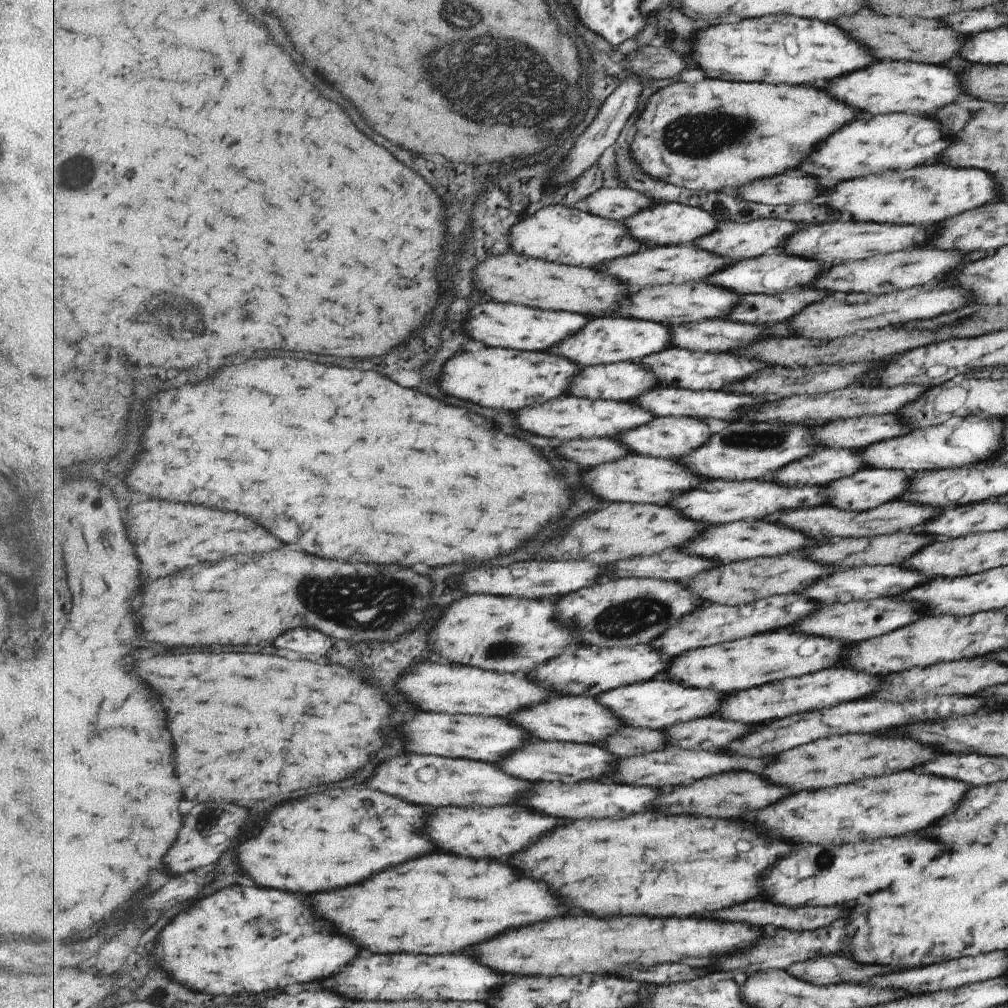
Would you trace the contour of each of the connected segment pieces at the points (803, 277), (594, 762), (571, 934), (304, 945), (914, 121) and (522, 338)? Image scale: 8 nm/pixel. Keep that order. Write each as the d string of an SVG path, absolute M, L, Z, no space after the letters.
M767 252L765 255L743 259L740 261L735 261L733 265L727 265L726 269L718 270L717 273L710 274L710 277L707 277L706 280L701 280L707 283L713 283L721 288L726 288L736 292L740 295L746 295L749 293L761 293L761 294L770 294L776 295L787 292L788 290L794 289L795 287L807 287L810 286L811 281L817 276L823 269L818 262L796 257L793 255L788 255L783 252Z
M531 738L521 749L514 750L511 758L503 758L497 763L507 774L515 774L515 778L541 782L564 782L575 784L591 779L610 780L618 765L619 758L611 754L599 744L568 743L563 741L544 741Z
M561 916L547 922L537 922L535 926L525 926L523 930L511 930L511 934L499 934L499 938L491 938L491 942L483 942L483 946L475 946L465 952L475 952L477 958L483 958L487 966L495 966L495 970L505 970L507 974L533 974L533 976L579 976L583 972L591 974L613 974L619 968L649 968L651 964L679 962L687 956L695 958L713 958L725 956L739 950L743 944L751 944L759 938L759 930L747 924L723 924L715 920L699 920L699 918L595 918L595 916Z
M233 886L233 888L225 888L217 894L211 894L211 896L205 896L197 902L197 906L193 904L189 910L181 912L181 916L177 916L163 932L161 932L161 944L157 940L157 946L153 948L153 956L157 962L161 962L163 970L169 972L169 976L181 984L185 984L187 988L191 990L197 990L197 992L207 992L207 994L243 994L243 992L255 992L255 994L261 994L261 992L273 992L273 990L281 990L285 986L291 986L291 984L309 984L309 982L315 982L315 980L321 980L321 978L329 978L333 974L337 974L345 964L351 962L351 958L355 958L359 954L359 948L353 944L353 940L345 938L343 934L337 932L337 928L325 920L317 920L315 914L311 912L311 908L299 900L295 894L289 894L289 892L281 892L281 890L269 890L269 888L243 888L243 886Z
M877 114L871 118L859 118L859 122L851 122L851 126L843 126L835 138L827 138L799 170L803 174L809 174L813 178L819 178L823 186L831 188L837 182L867 176L867 174L879 174L885 170L907 170L917 164L923 164L925 160L933 160L941 150L945 150L949 144L947 136L943 136L943 130L937 122L927 118L915 118L907 114Z
M488 299L487 302L475 304L475 308L471 308L469 322L467 322L465 330L471 338L484 343L487 347L547 352L555 345L562 344L567 337L573 337L575 333L581 332L589 321L589 316L571 311L533 308Z

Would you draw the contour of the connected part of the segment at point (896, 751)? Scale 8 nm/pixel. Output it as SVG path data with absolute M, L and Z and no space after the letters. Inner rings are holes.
M845 734L845 736L829 736L823 740L815 740L807 746L795 748L779 754L775 762L761 770L761 776L771 780L773 784L787 786L789 790L817 790L825 786L847 784L867 776L883 776L899 770L909 770L925 760L933 758L933 752L927 746L911 742L907 738L879 738L873 734ZM839 762L839 764L837 764Z

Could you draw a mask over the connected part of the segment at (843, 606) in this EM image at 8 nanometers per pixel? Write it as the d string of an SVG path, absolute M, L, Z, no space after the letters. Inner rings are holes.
M893 596L879 597L867 602L830 603L815 609L813 614L806 616L806 619L801 619L793 628L799 632L805 632L805 634L819 634L823 638L835 638L843 640L843 642L867 640L867 638L891 632L891 630L905 626L919 618L919 614L915 614L915 604L897 602L897 600L901 599L895 599Z

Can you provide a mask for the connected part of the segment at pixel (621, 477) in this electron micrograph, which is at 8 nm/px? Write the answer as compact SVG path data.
M629 453L619 460L587 470L587 476L583 474L583 482L593 494L609 502L649 502L665 506L669 498L675 498L695 488L701 482L701 477L695 476L694 471L684 467L677 459Z

